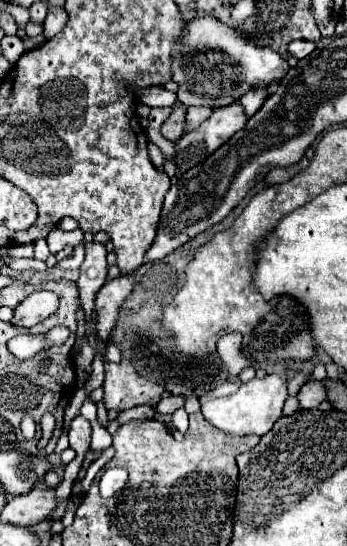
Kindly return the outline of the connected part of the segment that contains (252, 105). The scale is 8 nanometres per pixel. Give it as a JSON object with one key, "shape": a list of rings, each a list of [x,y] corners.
{"shape":[[[267,87],[265,89],[253,89],[249,93],[245,93],[239,103],[245,107],[245,113],[247,117],[253,117],[257,113],[257,109],[261,109],[261,105],[265,103],[267,99]]]}

